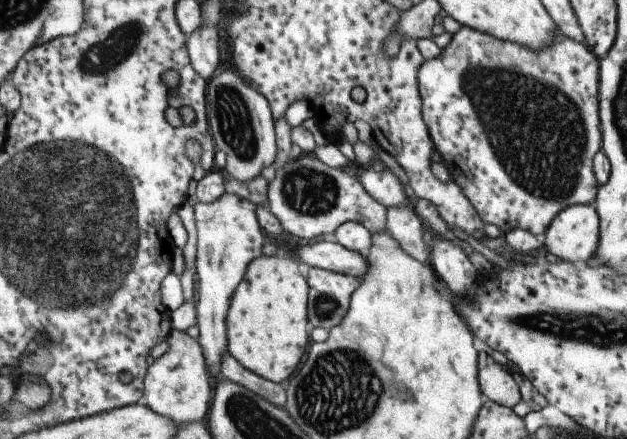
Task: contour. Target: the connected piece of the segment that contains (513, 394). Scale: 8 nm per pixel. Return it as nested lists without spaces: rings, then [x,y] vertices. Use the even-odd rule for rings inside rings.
[[[477,353],[478,385],[482,392],[482,398],[501,406],[511,408],[520,401],[518,386],[502,365],[496,363],[490,354]]]

